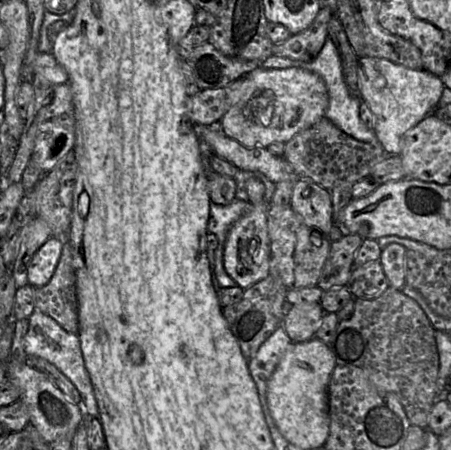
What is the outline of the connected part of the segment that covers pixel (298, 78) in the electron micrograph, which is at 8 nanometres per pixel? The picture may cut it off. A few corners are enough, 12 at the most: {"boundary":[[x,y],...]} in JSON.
{"boundary":[[259,66],[218,125],[245,147],[285,144],[325,117],[314,72]]}

